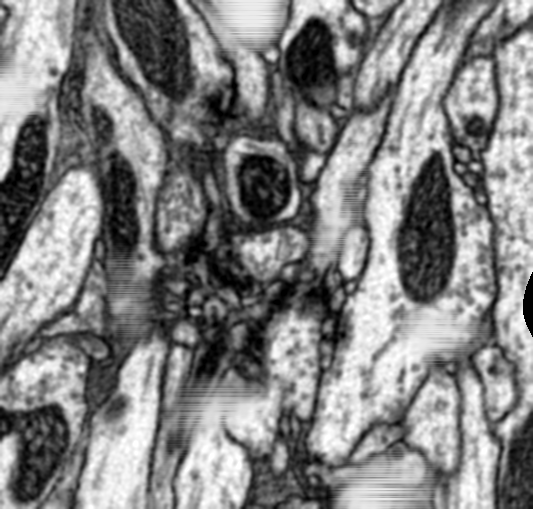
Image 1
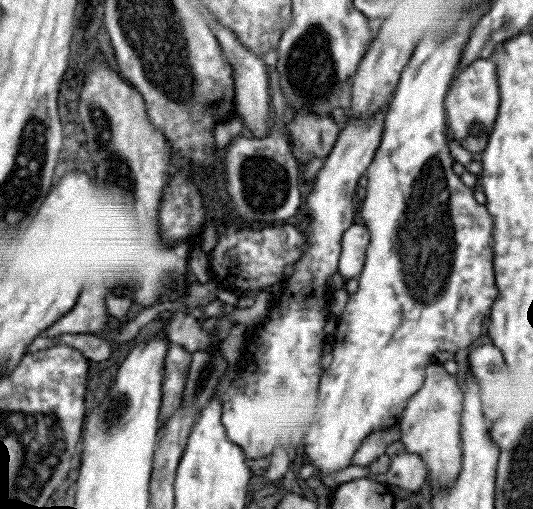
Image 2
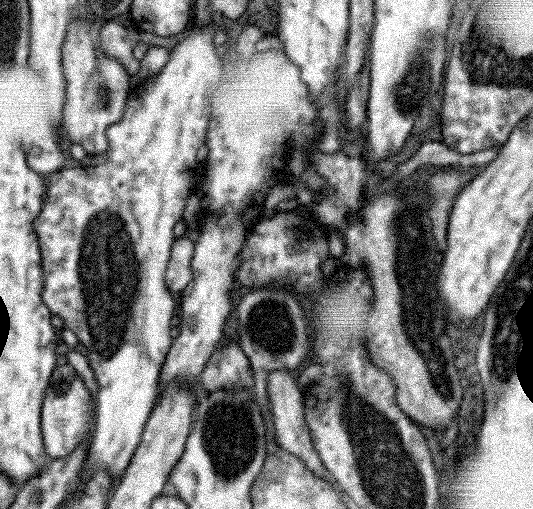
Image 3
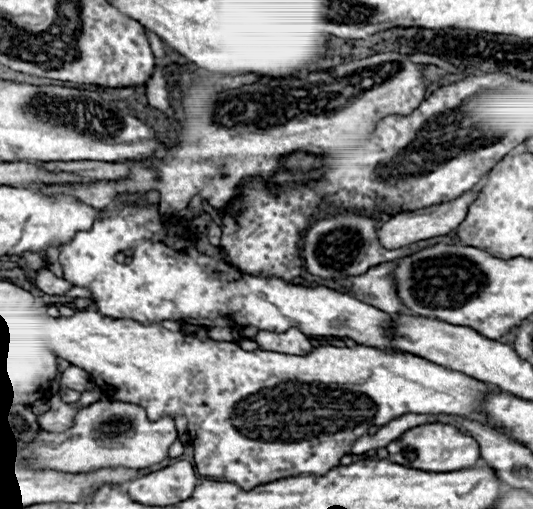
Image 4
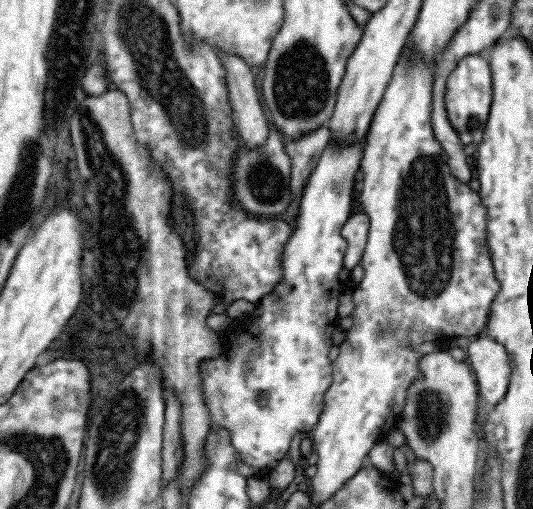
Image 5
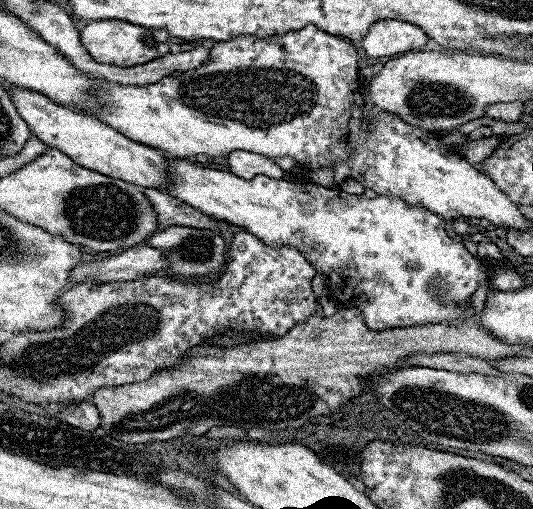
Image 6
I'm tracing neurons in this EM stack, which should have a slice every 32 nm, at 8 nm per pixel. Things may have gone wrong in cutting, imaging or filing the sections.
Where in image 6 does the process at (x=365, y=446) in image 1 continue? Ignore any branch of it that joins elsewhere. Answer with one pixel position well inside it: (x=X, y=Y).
(x=476, y=151)

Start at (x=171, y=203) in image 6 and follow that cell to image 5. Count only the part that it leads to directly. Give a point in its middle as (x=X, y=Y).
(x=305, y=153)

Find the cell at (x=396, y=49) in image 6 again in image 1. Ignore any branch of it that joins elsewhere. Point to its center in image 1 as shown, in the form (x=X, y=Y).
(x=501, y=394)

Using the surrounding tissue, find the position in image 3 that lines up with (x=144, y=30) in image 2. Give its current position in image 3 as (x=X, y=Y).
(x=399, y=473)

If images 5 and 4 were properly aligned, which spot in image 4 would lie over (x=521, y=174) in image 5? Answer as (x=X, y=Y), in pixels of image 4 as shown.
(x=359, y=505)

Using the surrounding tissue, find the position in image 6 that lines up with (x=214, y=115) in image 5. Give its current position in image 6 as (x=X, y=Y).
(x=125, y=299)

